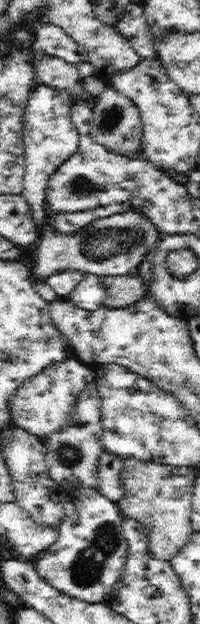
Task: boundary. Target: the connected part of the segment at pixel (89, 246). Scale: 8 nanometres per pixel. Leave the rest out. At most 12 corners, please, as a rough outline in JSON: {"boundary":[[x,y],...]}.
{"boundary":[[142,209],[49,228],[31,274],[130,276],[163,231]]}

